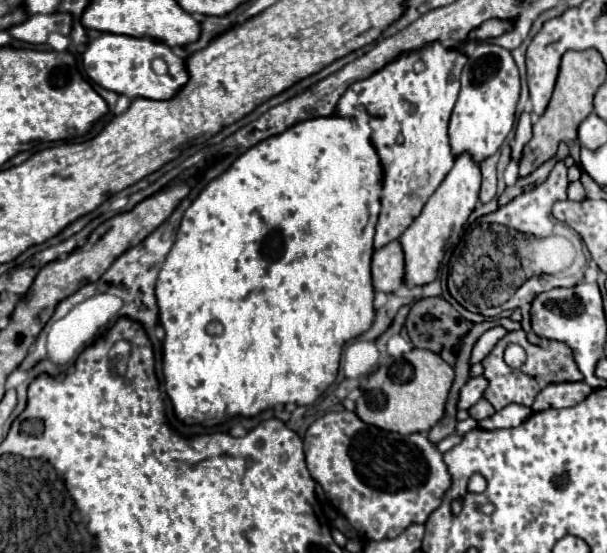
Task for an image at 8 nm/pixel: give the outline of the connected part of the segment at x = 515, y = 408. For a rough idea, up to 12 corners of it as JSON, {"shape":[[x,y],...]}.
{"shape":[[507,405],[479,421],[481,429],[517,427],[531,415],[529,407]]}

